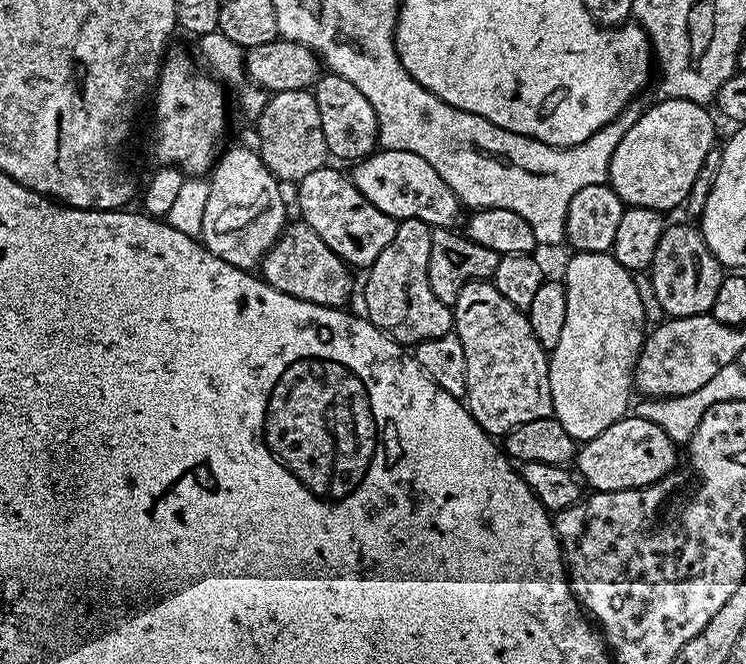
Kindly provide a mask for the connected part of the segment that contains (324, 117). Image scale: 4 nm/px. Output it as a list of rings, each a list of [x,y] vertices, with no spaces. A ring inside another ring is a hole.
[[[331,74],[321,75],[311,89],[314,102],[318,102],[318,114],[322,121],[322,134],[326,138],[329,157],[347,162],[355,162],[364,159],[365,156],[371,156],[378,148],[378,118],[374,114],[374,106],[366,102],[366,97],[358,86],[353,86],[351,82],[346,82],[346,78],[334,76]]]

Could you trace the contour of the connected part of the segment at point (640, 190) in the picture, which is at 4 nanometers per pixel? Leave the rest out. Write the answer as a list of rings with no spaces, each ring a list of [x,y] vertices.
[[[671,98],[661,101],[644,113],[641,111],[634,126],[622,134],[622,142],[614,149],[614,158],[610,158],[607,184],[629,208],[649,208],[668,214],[671,208],[679,204],[681,207],[687,201],[706,154],[717,143],[716,124],[712,121],[713,113],[703,104]]]

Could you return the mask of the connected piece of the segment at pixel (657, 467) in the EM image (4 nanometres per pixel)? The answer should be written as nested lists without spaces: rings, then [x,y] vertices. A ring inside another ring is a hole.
[[[629,414],[614,422],[614,426],[606,426],[598,438],[583,441],[574,457],[574,468],[579,479],[587,487],[589,484],[592,492],[621,492],[631,488],[645,488],[663,476],[670,475],[678,467],[676,452],[678,446],[670,434],[662,430],[662,426]]]

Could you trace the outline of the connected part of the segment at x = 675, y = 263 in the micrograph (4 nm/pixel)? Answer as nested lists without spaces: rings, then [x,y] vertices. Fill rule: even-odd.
[[[669,223],[658,241],[658,250],[654,250],[650,275],[657,306],[665,312],[665,317],[675,318],[711,313],[718,286],[722,286],[726,272],[718,258],[714,258],[710,246],[706,246],[699,227]]]

